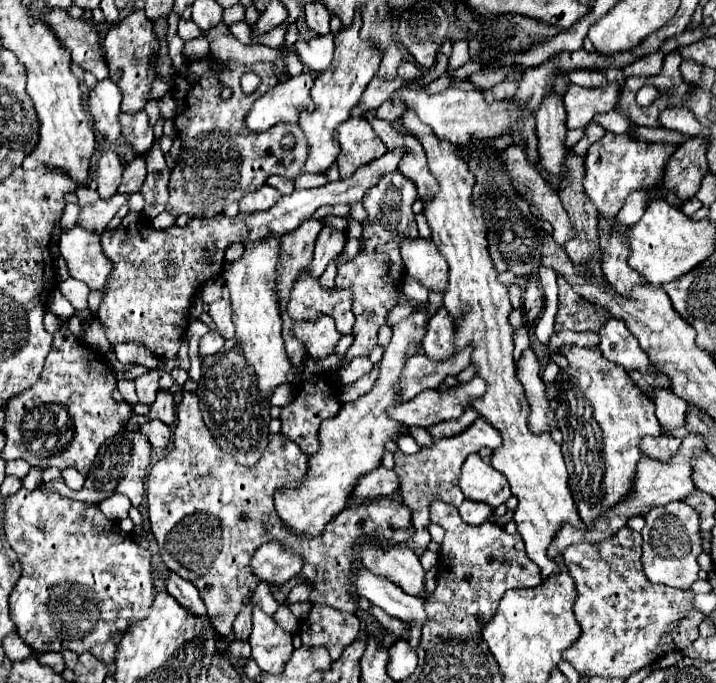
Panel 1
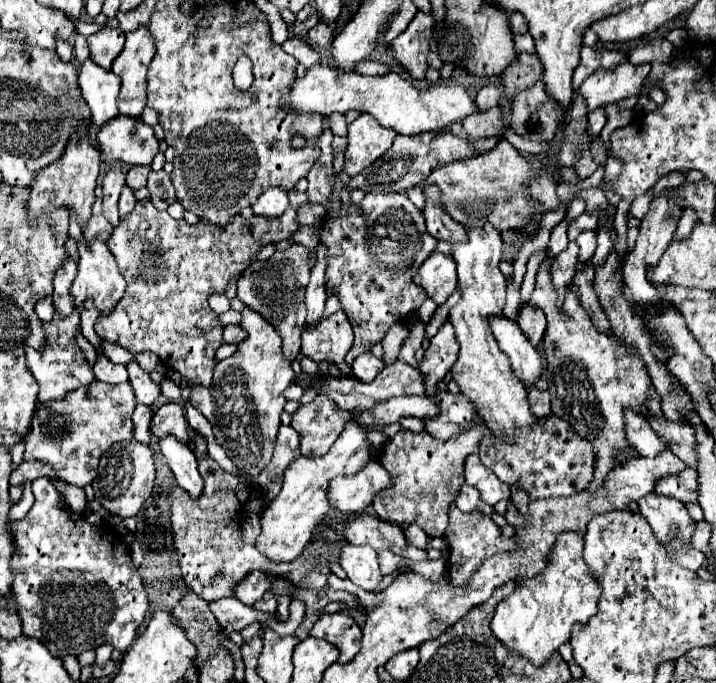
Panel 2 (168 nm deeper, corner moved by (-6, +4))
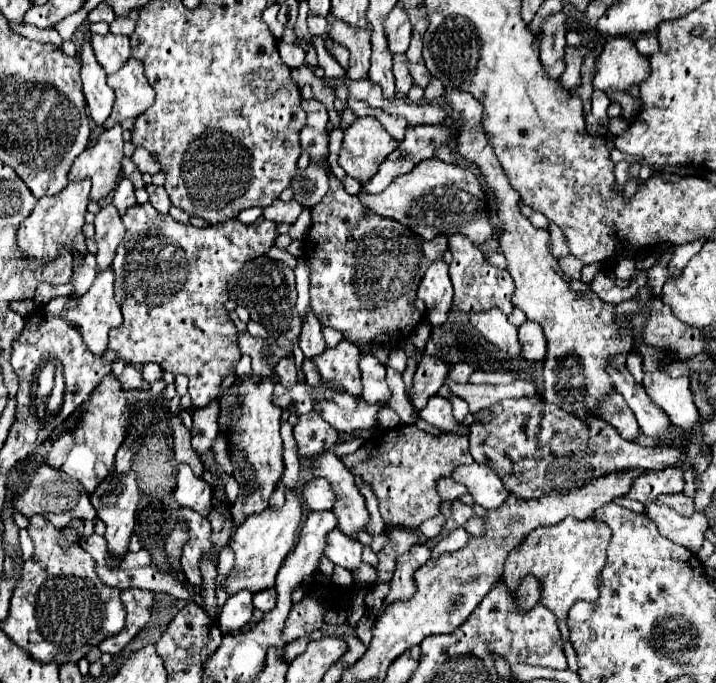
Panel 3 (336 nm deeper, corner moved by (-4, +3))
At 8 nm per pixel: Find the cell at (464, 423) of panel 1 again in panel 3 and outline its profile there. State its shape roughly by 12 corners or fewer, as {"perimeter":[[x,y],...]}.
{"perimeter":[[441,396],[429,398],[419,412],[425,422],[445,432],[457,430],[451,402]]}

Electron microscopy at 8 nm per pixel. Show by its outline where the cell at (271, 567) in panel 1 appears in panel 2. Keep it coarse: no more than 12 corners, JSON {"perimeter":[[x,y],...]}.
{"perimeter":[[255,569],[235,589],[237,599],[253,605],[271,589],[269,573]]}

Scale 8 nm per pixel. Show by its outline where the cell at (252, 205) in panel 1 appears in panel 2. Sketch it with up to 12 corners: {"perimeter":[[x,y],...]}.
{"perimeter":[[267,189],[253,205],[255,215],[277,217],[289,207],[287,191]]}

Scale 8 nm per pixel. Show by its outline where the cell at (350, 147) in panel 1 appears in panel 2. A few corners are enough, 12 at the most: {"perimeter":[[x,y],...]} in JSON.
{"perimeter":[[369,113],[347,129],[343,171],[355,177],[397,137]]}

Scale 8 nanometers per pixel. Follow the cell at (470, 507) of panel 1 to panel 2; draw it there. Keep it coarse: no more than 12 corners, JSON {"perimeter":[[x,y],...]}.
{"perimeter":[[463,485],[455,505],[461,511],[475,511],[481,495]]}

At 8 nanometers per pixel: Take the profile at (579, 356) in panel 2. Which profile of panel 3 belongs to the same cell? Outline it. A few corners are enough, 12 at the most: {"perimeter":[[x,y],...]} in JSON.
{"perimeter":[[447,88],[457,154],[495,192],[511,302],[549,344],[543,398],[585,418],[633,348],[621,316],[569,280],[517,210],[481,126]]}

